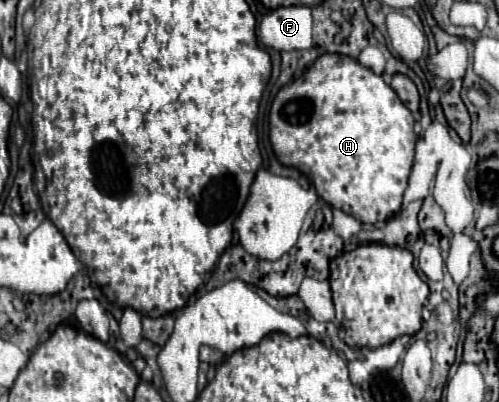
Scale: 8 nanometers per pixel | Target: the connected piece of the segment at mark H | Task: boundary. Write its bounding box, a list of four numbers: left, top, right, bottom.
[270,53,414,223]

